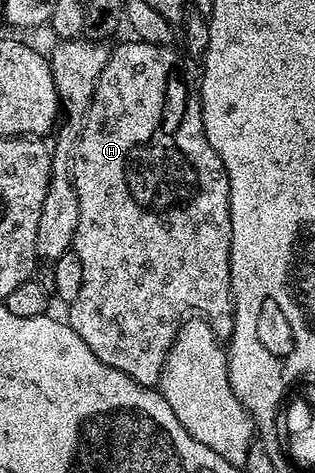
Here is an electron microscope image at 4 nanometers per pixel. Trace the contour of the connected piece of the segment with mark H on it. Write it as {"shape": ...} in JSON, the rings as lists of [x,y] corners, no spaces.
{"shape":[[[129,38],[126,44],[121,44],[116,49],[110,51],[107,62],[103,66],[103,70],[97,79],[97,85],[93,91],[93,97],[89,102],[89,108],[83,114],[83,123],[81,126],[81,135],[77,137],[75,151],[73,153],[73,171],[71,173],[73,185],[75,186],[75,194],[79,198],[79,226],[75,230],[75,238],[71,251],[79,254],[79,262],[83,262],[83,286],[79,289],[79,298],[75,298],[69,305],[69,316],[67,315],[67,323],[73,327],[75,334],[79,334],[79,338],[83,338],[83,342],[87,342],[87,346],[91,346],[91,354],[95,354],[95,358],[99,358],[99,362],[107,362],[107,366],[111,366],[115,370],[119,370],[123,374],[127,374],[135,382],[139,382],[143,386],[152,388],[161,381],[161,371],[165,365],[167,354],[173,345],[173,339],[177,337],[177,332],[181,328],[183,321],[190,314],[200,314],[204,319],[208,320],[209,325],[213,327],[213,332],[219,338],[227,338],[233,333],[233,283],[231,282],[231,266],[229,265],[229,255],[231,254],[231,202],[229,201],[229,179],[227,178],[227,170],[225,163],[219,158],[219,154],[215,154],[215,150],[211,146],[211,142],[205,133],[203,126],[203,114],[201,113],[201,90],[199,80],[196,75],[193,76],[185,69],[185,64],[181,61],[179,53],[169,44],[152,44],[146,40],[138,40]]]}

